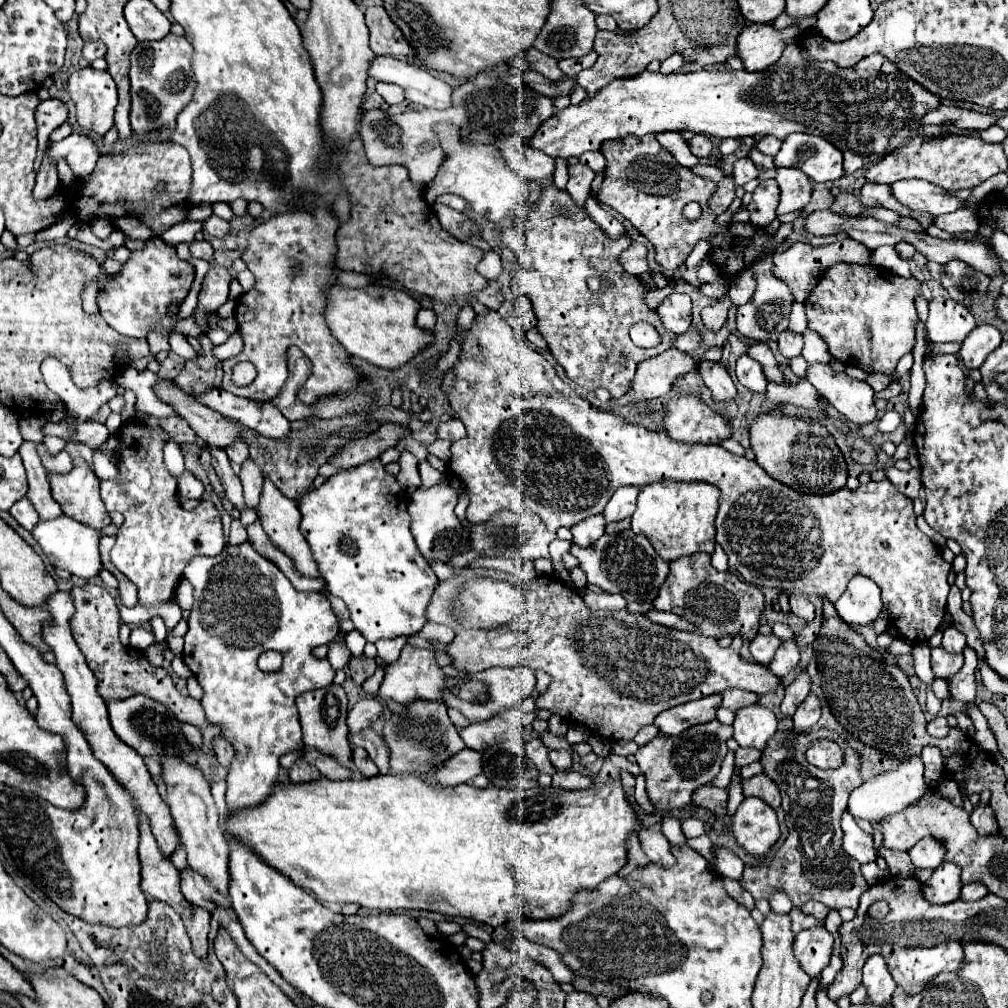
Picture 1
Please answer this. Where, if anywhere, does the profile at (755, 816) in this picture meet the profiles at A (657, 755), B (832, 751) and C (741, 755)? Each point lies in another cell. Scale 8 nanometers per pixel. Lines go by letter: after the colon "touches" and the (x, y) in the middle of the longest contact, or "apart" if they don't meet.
A: apart
B: apart
C: apart

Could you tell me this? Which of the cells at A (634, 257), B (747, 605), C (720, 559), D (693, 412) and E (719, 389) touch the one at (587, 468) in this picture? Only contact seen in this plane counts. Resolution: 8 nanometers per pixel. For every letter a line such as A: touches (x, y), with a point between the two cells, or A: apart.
A: apart
B: touches (742, 579)
C: touches (725, 553)
D: touches (687, 442)
E: apart

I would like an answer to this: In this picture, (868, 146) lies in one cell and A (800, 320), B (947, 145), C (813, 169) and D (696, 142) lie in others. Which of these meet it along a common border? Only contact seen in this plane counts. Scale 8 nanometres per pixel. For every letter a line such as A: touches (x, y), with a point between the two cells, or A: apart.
A: apart
B: touches (889, 152)
C: touches (826, 140)
D: touches (703, 134)

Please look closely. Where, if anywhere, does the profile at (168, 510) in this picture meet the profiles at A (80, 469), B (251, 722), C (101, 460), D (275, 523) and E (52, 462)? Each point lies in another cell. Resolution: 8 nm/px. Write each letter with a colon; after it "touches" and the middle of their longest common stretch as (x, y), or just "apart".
A: touches (102, 499)
B: touches (202, 555)
C: touches (114, 479)
D: apart
E: apart

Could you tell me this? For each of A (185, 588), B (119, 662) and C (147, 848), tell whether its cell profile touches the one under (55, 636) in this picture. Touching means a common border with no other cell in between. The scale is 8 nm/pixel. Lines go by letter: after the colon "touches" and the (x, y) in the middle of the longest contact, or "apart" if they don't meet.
A: apart
B: touches (80, 649)
C: touches (152, 833)

